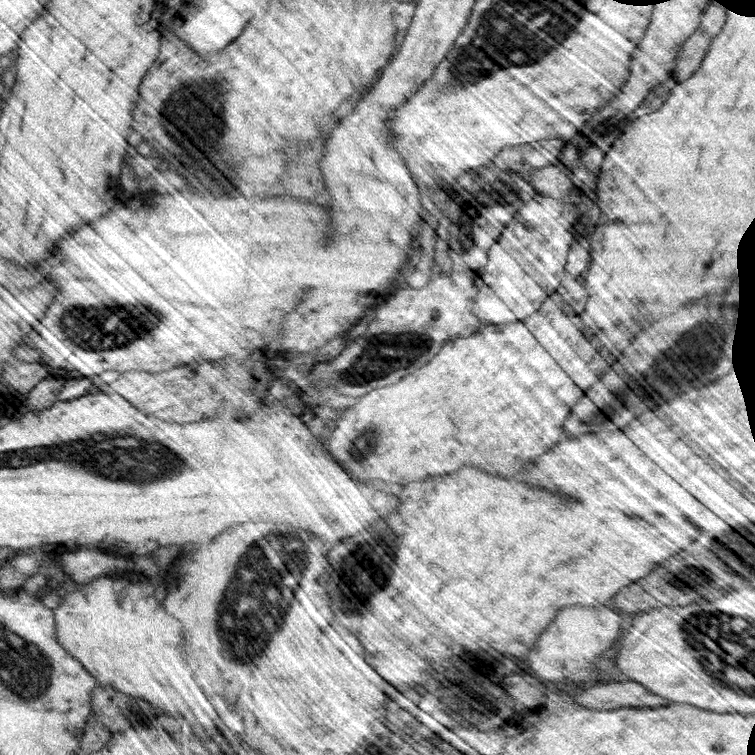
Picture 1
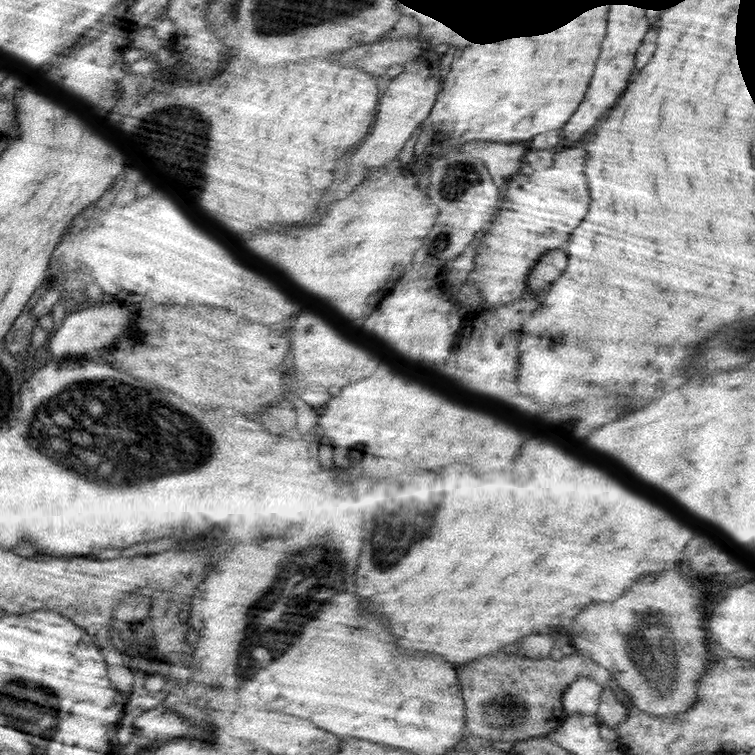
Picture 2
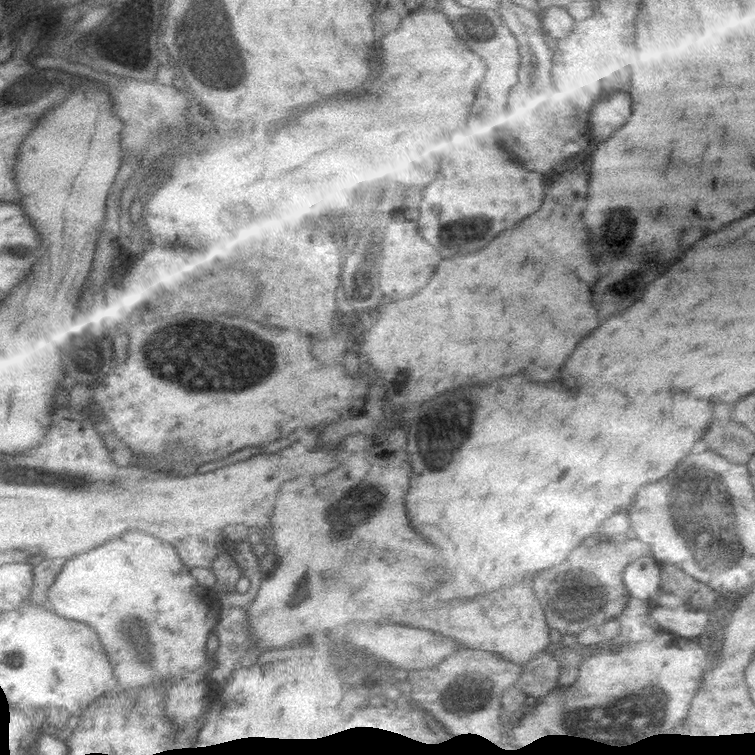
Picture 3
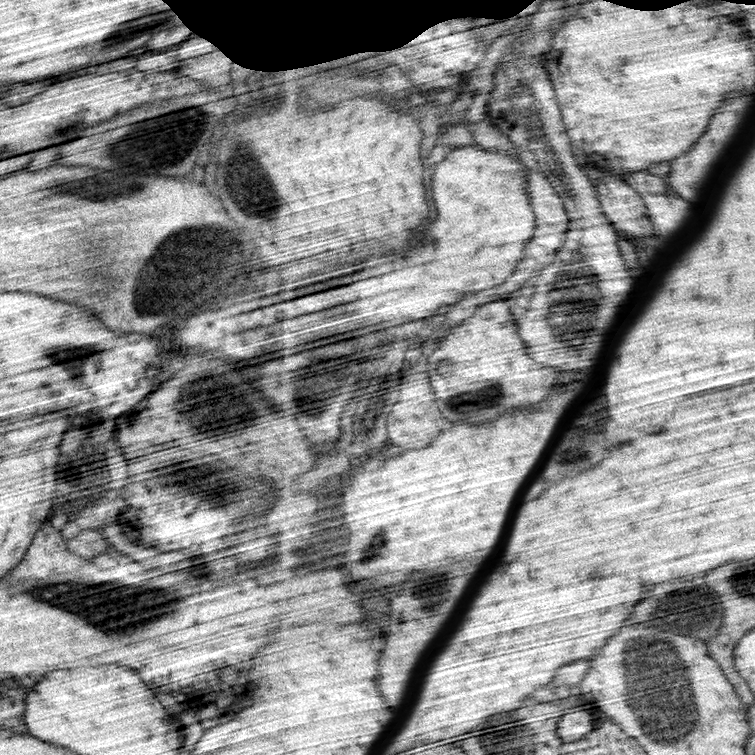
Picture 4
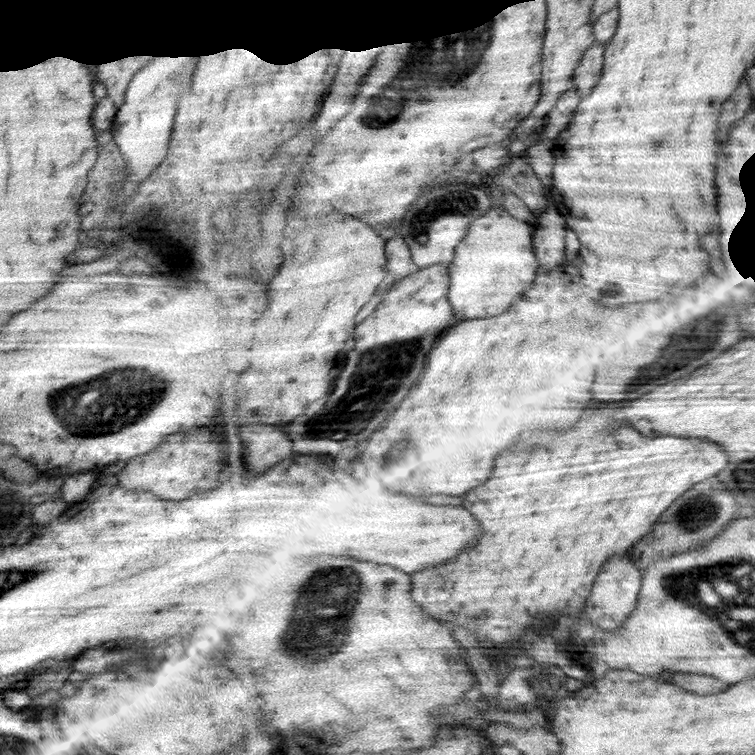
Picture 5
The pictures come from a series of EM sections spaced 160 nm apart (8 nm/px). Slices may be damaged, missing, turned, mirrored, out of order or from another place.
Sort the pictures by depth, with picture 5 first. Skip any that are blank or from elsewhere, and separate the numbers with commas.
5, 1, 2, 3, 4

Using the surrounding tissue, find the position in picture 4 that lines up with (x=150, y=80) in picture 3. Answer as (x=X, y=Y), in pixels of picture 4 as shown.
(x=181, y=195)

